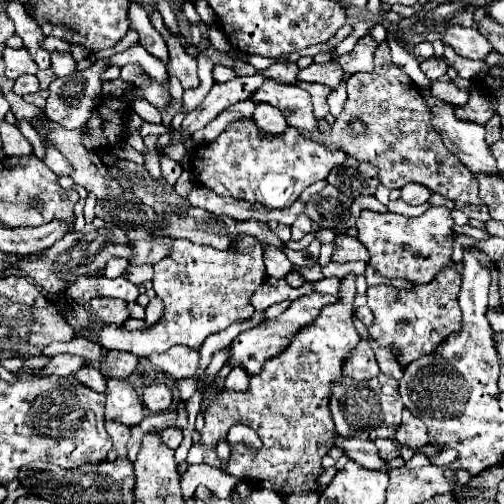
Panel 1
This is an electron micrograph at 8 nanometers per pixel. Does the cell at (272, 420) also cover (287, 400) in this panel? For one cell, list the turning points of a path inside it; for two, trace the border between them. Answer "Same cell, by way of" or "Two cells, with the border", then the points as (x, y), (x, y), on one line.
Same cell, by way of (277, 408)

